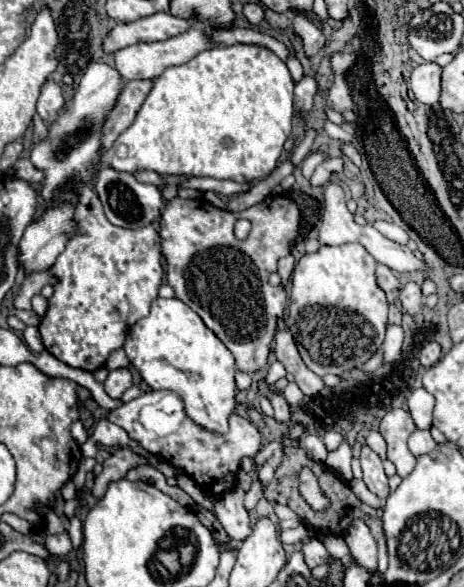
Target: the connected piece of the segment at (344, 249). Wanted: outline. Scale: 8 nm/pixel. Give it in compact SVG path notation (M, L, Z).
M347 243L339 247L321 247L317 253L303 255L295 265L291 277L291 293L289 293L289 319L287 327L295 337L297 349L305 365L317 375L345 375L351 369L361 369L361 365L371 359L383 345L385 327L387 327L387 297L385 291L377 285L375 279L375 259L367 253L367 249L359 243Z

